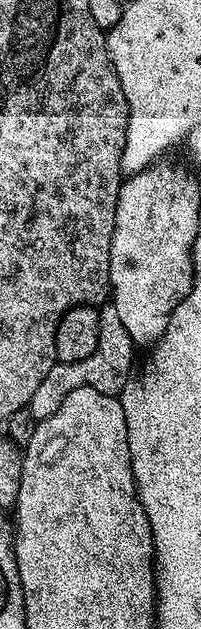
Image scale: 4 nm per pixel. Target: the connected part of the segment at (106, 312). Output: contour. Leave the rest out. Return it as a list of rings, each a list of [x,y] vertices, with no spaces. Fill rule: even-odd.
[[[107,302],[99,308],[99,321],[101,338],[97,338],[97,350],[93,350],[89,358],[81,358],[81,362],[55,363],[49,374],[45,374],[41,386],[33,390],[33,398],[29,405],[32,421],[38,422],[49,418],[49,414],[57,414],[57,410],[68,403],[67,396],[73,395],[74,392],[82,393],[84,390],[90,390],[119,394],[127,387],[132,379],[131,367],[135,364],[137,345],[129,338],[129,330],[125,330],[125,325],[121,323],[121,317],[117,314],[114,304]]]

